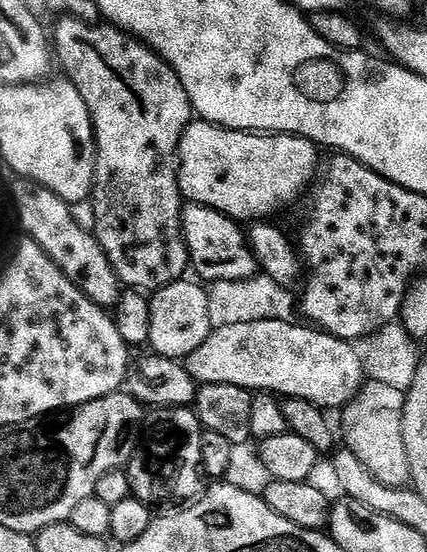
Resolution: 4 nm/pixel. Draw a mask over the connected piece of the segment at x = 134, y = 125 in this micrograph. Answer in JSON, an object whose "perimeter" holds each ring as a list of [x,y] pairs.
{"perimeter":[[[65,17],[57,20],[54,31],[52,27],[52,47],[56,52],[56,63],[62,66],[61,74],[69,79],[73,87],[78,88],[80,97],[90,110],[90,119],[94,123],[94,190],[92,192],[92,204],[94,203],[94,224],[92,230],[94,236],[98,238],[100,249],[112,261],[112,269],[118,275],[119,284],[130,289],[137,289],[143,293],[153,293],[159,291],[161,287],[167,287],[177,283],[179,279],[187,274],[190,267],[190,254],[186,248],[186,238],[182,232],[182,209],[184,200],[182,190],[178,188],[178,146],[184,137],[184,129],[195,118],[194,106],[190,103],[188,93],[180,81],[180,77],[170,68],[155,51],[147,47],[145,43],[135,39],[133,35],[113,26],[95,25],[92,23],[81,23],[75,19]]]}

